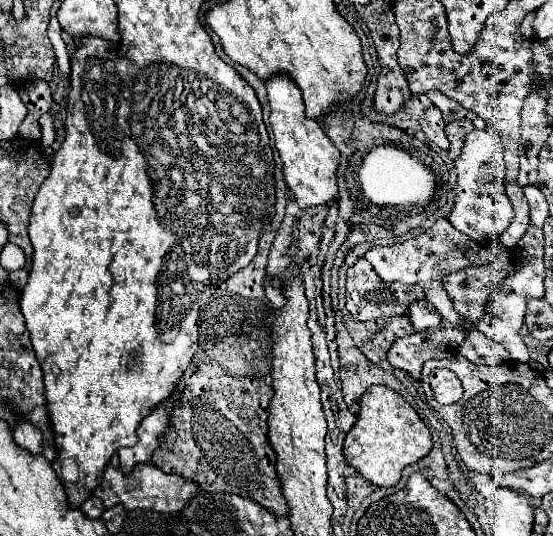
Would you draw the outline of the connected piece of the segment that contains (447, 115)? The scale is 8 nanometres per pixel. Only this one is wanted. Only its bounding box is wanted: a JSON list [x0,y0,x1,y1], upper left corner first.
[428,92,476,122]

